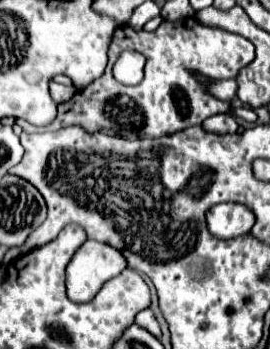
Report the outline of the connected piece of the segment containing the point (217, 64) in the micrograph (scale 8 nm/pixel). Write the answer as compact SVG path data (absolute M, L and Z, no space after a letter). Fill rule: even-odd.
M194 18L184 20L164 20L154 32L132 30L130 26L120 26L110 44L110 60L106 72L88 84L84 90L76 92L72 100L58 106L58 116L44 128L32 128L26 120L16 120L26 130L60 130L66 126L82 126L88 132L104 132L112 136L122 136L128 140L136 138L160 138L174 134L182 128L202 124L208 116L224 114L230 110L230 100L220 100L212 96L194 74L204 78L236 78L238 72L254 60L254 46L238 34L230 34L218 28L200 24ZM138 50L146 56L146 76L136 86L124 86L114 80L112 66L120 52ZM120 96L128 96L130 104L118 104Z

